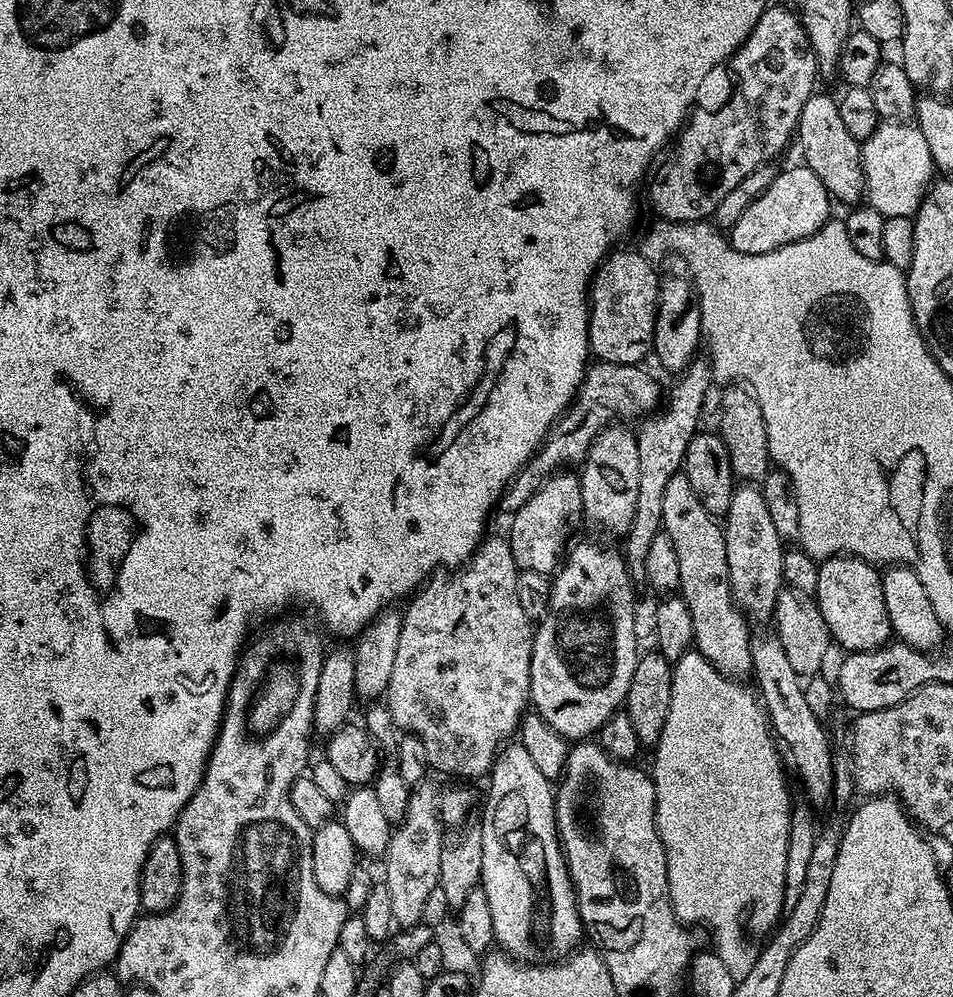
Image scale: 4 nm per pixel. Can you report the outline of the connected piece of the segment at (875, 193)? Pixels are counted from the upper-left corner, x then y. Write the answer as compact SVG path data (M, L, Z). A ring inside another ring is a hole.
M898 120L879 123L871 138L863 141L861 156L867 203L885 216L885 219L913 217L923 204L936 172L935 164L930 158L930 148L919 128Z

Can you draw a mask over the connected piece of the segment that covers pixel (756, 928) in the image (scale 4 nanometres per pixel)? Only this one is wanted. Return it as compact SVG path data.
M697 650L688 651L675 662L672 676L673 694L670 695L670 708L659 743L654 748L656 761L653 762L652 768L650 767L650 775L656 784L656 825L662 838L662 846L666 850L668 893L674 914L680 919L681 924L689 926L705 924L712 931L712 940L716 943L714 945L716 956L722 958L726 970L730 970L730 974L738 981L746 978L746 974L750 974L750 969L758 959L762 941L777 927L785 911L783 892L786 882L787 842L794 804L793 801L788 801L788 784L784 781L784 768L780 765L782 752L759 695L749 685L748 689L747 683L724 676Z

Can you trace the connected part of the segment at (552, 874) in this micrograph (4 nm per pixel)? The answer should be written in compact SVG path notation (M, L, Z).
M518 742L509 743L497 752L486 783L488 794L482 812L482 824L478 826L482 838L480 887L490 904L494 941L521 964L555 964L563 961L581 947L580 939L585 939L586 933L557 834L553 785Z

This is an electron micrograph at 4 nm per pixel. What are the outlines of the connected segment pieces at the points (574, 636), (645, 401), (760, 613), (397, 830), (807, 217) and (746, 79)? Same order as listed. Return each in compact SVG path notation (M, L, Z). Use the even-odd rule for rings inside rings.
M580 540L567 549L566 555L558 569L551 577L551 592L548 600L548 613L535 625L532 633L532 653L530 654L530 697L531 707L535 715L541 716L559 736L569 742L580 742L591 734L599 733L600 727L612 717L615 712L621 711L627 698L630 680L634 675L634 668L638 659L636 652L636 592L634 581L628 573L628 562L619 547L607 548L604 544L595 544L592 540Z
M596 360L589 363L585 373L584 381L580 383L580 388L576 391L576 398L569 404L568 408L560 417L552 423L547 436L544 438L540 449L529 458L522 466L522 470L518 470L518 474L504 491L500 497L498 505L499 511L505 514L511 514L518 511L522 506L526 506L526 502L530 502L530 498L534 498L534 494L549 480L550 477L571 469L571 464L575 466L583 465L586 454L590 450L592 440L603 430L609 427L613 422L633 422L639 421L641 418L647 417L649 414L655 413L662 404L662 388L660 392L660 384L644 369L640 364L619 364L618 362L606 362L605 360Z
M744 482L733 487L722 527L734 604L749 621L771 621L776 611L778 594L785 587L782 562L786 544L780 539L778 530L774 530L770 510L766 510L764 493L755 483Z
M425 782L411 789L412 797L406 810L406 818L401 824L395 825L388 848L384 851L382 863L384 863L383 887L390 890L390 910L393 923L400 928L410 928L422 922L423 904L428 895L440 886L440 867L442 866L442 854L446 847L444 836L440 833L442 823L440 820L439 806L437 804L438 792L431 788L431 783Z
M803 164L778 172L767 190L742 212L738 222L729 229L728 237L739 253L762 254L813 236L831 219L831 196L822 180Z
M788 6L765 7L754 30L750 30L746 42L732 53L731 64L732 93L729 94L728 101L713 112L693 111L675 137L671 145L672 153L651 169L650 179L647 181L648 200L657 212L655 215L661 220L670 220L674 224L708 220L715 213L718 202L722 202L722 198L726 198L726 194L730 194L730 190L734 190L734 186L738 186L742 178L752 176L754 170L765 167L769 163L768 159L787 144L788 138L790 140L793 137L796 123L800 121L802 106L806 106L806 102L818 88L816 53L812 50L799 15Z

